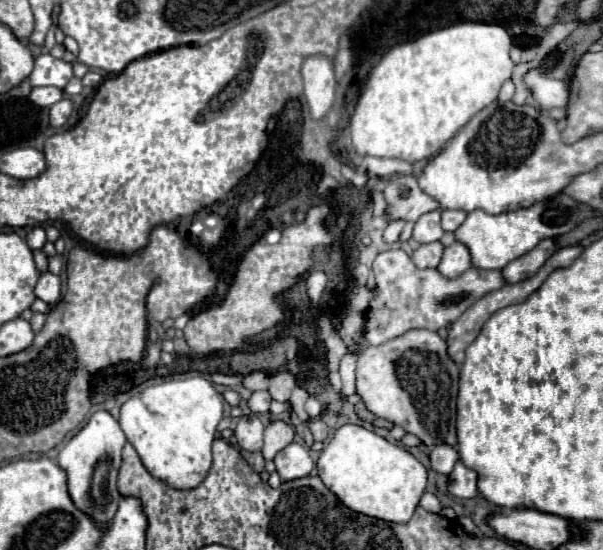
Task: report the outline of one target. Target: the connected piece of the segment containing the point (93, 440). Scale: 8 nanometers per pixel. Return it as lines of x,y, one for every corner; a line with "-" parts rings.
97,410
89,422
63,446
57,456
59,466
67,472
69,494
79,510
89,514
95,522
107,524
121,500
117,492
117,472
121,466
121,448
125,444
125,434
119,422
105,410

